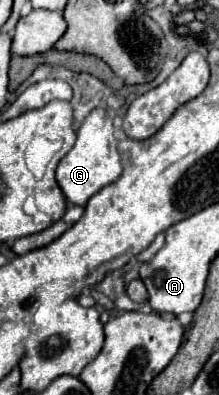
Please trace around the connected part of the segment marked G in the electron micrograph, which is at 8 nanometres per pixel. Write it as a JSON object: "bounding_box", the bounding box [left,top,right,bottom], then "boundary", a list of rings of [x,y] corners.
{"bounding_box":[56,108,122,206],"boundary":[[[94,108],[86,116],[86,120],[82,122],[82,126],[78,130],[76,144],[60,160],[60,164],[56,168],[58,186],[60,186],[62,194],[66,196],[66,200],[70,200],[72,204],[84,206],[98,190],[112,184],[120,174],[122,174],[122,164],[120,164],[120,154],[118,154],[118,148],[116,148],[112,120],[106,114],[106,110]]]}

